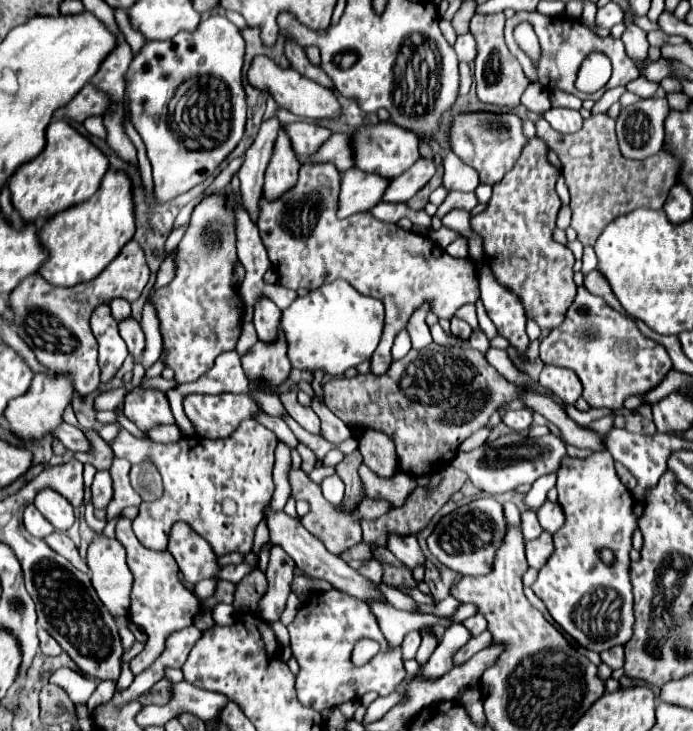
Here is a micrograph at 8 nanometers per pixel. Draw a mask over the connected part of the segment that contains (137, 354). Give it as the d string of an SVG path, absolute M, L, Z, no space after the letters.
M133 317L121 321L121 325L119 325L119 335L123 337L129 353L133 355L133 359L135 359L135 363L137 363L137 361L141 359L141 355L143 355L143 349L145 349L145 337L143 337L143 331L141 331L139 323L137 323Z

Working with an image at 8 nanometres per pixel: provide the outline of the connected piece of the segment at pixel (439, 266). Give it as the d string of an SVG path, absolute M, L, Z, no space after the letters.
M303 165L299 169L299 181L287 197L279 201L267 203L261 201L261 217L259 217L259 233L263 245L269 251L269 261L273 269L279 273L279 285L287 289L319 289L321 285L345 279L353 289L361 295L369 295L379 299L385 305L385 331L381 337L381 345L373 353L371 371L375 375L383 375L391 365L391 345L395 335L407 325L409 317L419 309L425 301L431 301L431 311L443 319L451 319L455 311L467 303L479 301L479 267L471 257L455 259L445 253L433 239L425 235L417 235L413 231L405 231L399 225L375 221L371 213L357 213L355 217L337 219L335 215L335 197L339 195L339 177L341 173L335 165Z

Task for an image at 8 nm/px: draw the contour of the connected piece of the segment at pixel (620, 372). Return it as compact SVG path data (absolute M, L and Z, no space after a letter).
M579 287L575 301L565 315L565 321L541 341L541 361L547 365L567 367L567 369L575 371L583 383L583 399L591 407L605 407L605 409L613 409L613 411L621 409L621 405L627 397L643 395L649 389L653 389L655 385L659 385L673 367L663 345L645 337L627 315L615 311L613 307L609 307L605 303L603 297L589 293L585 287Z

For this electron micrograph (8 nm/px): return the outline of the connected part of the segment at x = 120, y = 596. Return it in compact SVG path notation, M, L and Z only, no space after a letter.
M97 533L87 551L93 587L113 617L125 617L129 611L129 595L133 575L127 567L123 545Z

